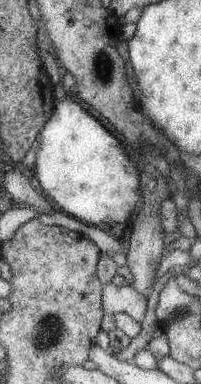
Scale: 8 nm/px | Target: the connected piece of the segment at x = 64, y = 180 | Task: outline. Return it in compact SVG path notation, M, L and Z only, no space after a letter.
M65 96L55 101L39 134L36 180L56 210L93 227L122 222L132 214L140 198L138 172L120 150L118 140L98 120Z

